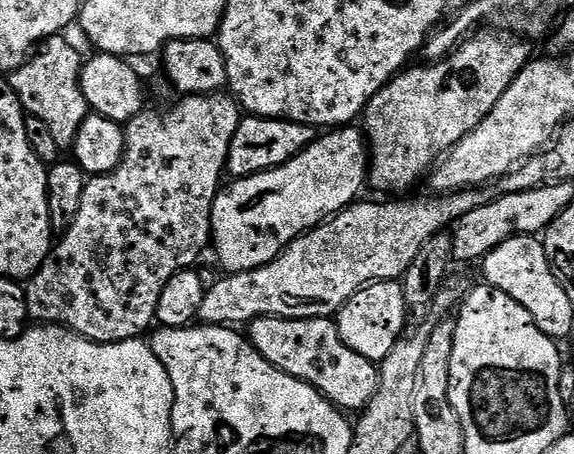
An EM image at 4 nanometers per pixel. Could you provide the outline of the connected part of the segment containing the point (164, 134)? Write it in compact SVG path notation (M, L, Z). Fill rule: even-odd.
M222 92L192 94L178 101L182 102L176 103L163 116L162 122L142 122L143 119L137 117L125 123L124 156L120 160L120 164L112 172L95 174L87 181L84 192L80 196L80 212L76 212L76 216L70 219L70 226L59 237L62 239L59 242L57 239L56 245L44 260L44 264L25 283L28 312L35 323L65 326L66 329L93 342L123 342L133 338L142 338L155 325L156 304L160 300L160 292L164 292L164 284L168 284L168 280L172 280L172 276L176 276L176 272L191 269L195 265L194 261L201 256L202 249L205 246L207 249L211 245L210 213L212 204L223 185L222 178L224 179L228 148L232 144L232 136L236 136L236 128L241 124L244 114L233 97Z

